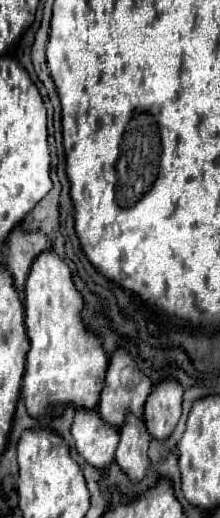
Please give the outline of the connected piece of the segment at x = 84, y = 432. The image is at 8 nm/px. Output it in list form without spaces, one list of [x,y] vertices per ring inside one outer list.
[[[76,411],[72,423],[72,437],[76,441],[76,449],[86,463],[96,469],[104,469],[112,465],[120,433],[116,427],[104,423],[98,413],[86,415],[86,411]]]

